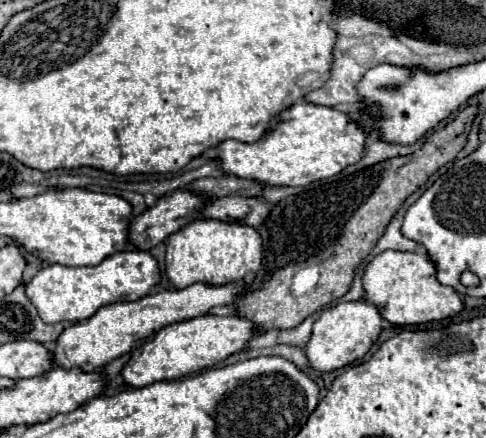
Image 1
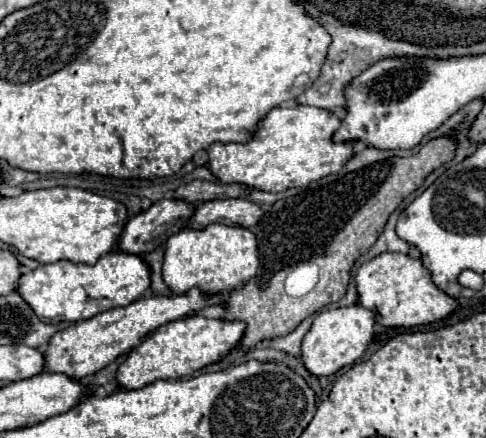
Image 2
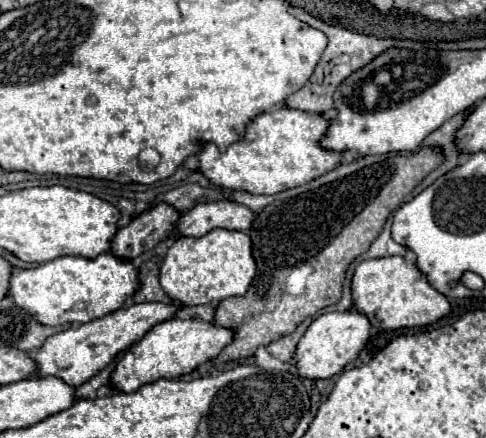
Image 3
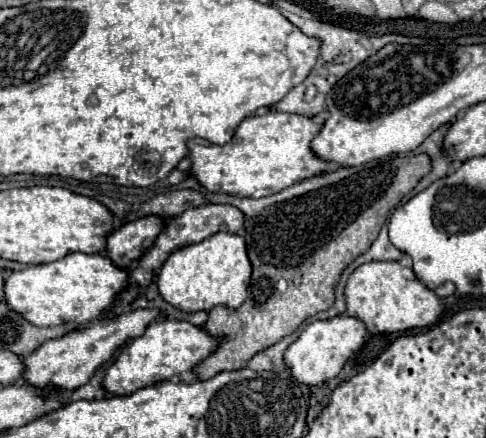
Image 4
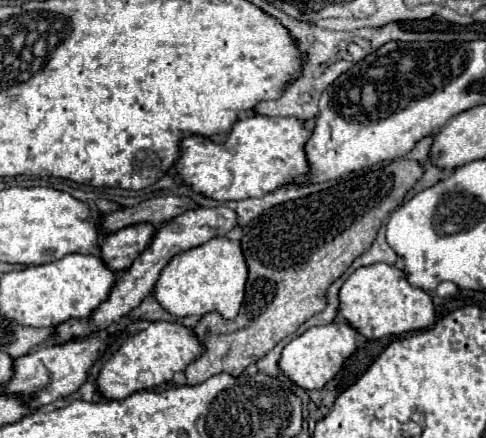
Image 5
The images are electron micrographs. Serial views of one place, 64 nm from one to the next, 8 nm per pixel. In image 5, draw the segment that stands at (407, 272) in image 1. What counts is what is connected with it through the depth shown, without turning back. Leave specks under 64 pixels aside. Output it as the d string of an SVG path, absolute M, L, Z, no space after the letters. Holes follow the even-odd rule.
M370 264L358 268L340 290L338 316L352 324L362 336L378 340L384 336L398 336L414 330L424 330L436 322L432 296L406 280L406 272L392 264Z

